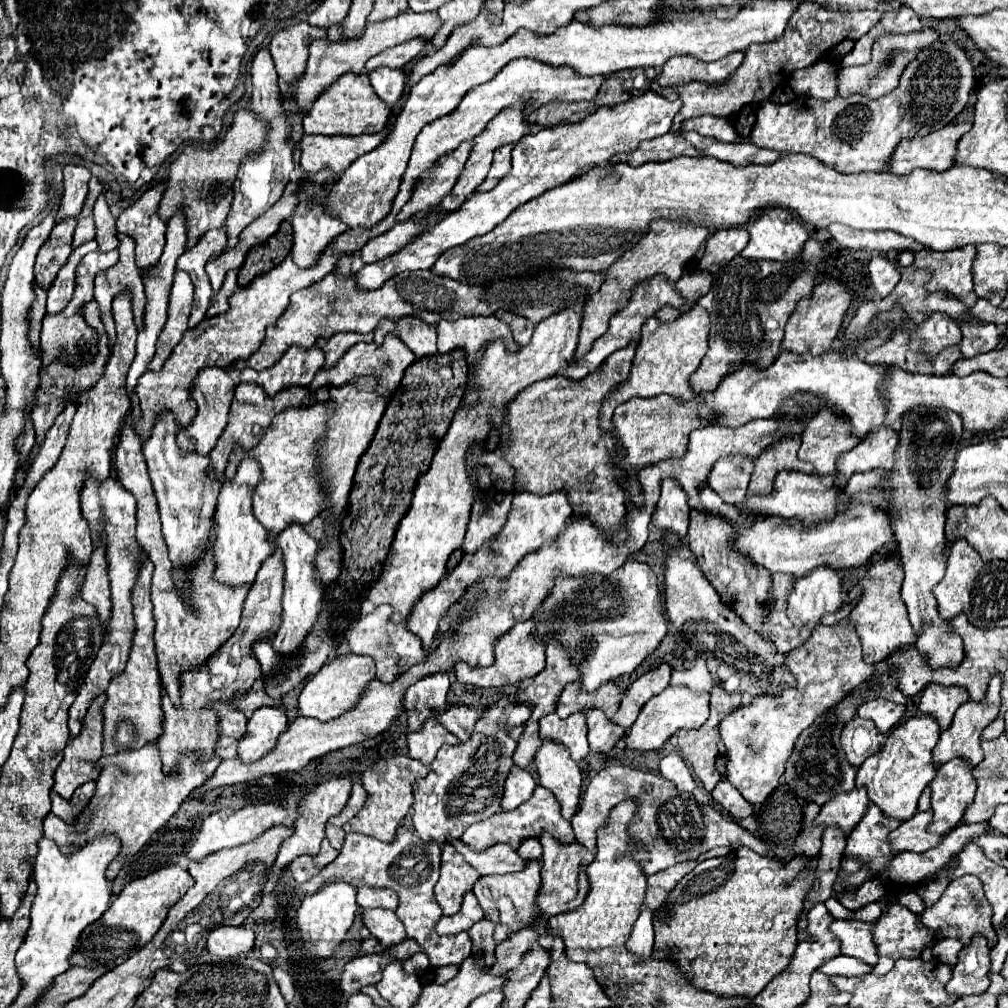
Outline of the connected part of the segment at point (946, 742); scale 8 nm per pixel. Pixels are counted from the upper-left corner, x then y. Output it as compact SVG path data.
M994 676L994 678L990 680L990 686L988 686L988 692L986 692L984 702L974 702L974 700L970 700L970 702L966 702L964 706L960 706L960 710L956 710L952 726L940 734L940 740L938 740L938 744L936 744L934 752L932 752L932 764L942 766L942 764L946 764L946 762L952 760L952 758L962 758L962 760L966 760L966 762L974 768L974 766L978 766L978 764L982 762L984 754L982 754L982 748L980 748L980 732L982 732L982 730L988 726L988 722L992 722L992 720L998 716L998 712L1000 712L1000 686L1002 686L1000 676Z

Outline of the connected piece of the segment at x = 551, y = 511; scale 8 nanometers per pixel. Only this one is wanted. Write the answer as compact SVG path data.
M524 492L514 494L510 514L507 516L502 532L492 542L484 544L476 554L464 556L456 568L448 570L448 574L440 580L440 584L434 590L422 594L422 598L416 602L406 626L410 632L420 636L424 650L428 650L430 642L434 640L440 618L448 612L452 602L460 600L468 584L472 586L474 582L486 576L507 578L524 556L539 549L548 538L556 538L556 534L564 530L570 516L572 516L572 506L568 502L566 492L552 492L548 496L536 496L536 494L524 494Z

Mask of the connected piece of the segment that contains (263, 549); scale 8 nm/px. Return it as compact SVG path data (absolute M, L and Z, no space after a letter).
M244 460L234 476L232 482L224 482L220 496L218 496L218 508L216 508L216 540L214 540L214 580L228 584L228 586L242 586L242 584L254 584L256 572L260 564L272 554L274 546L268 540L268 532L258 522L258 518L252 514L252 490L256 488L256 482L260 482L260 468L256 466L256 460Z

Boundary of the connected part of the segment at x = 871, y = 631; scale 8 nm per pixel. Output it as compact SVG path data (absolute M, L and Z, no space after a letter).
M876 556L868 568L868 574L862 580L862 598L852 608L850 620L856 626L856 632L862 640L864 662L868 662L868 664L882 662L890 654L898 652L900 648L916 642L916 634L906 616L906 606L900 600L900 580L902 578L904 578L904 572L902 572L902 566L898 564L896 556L892 556L892 558Z

